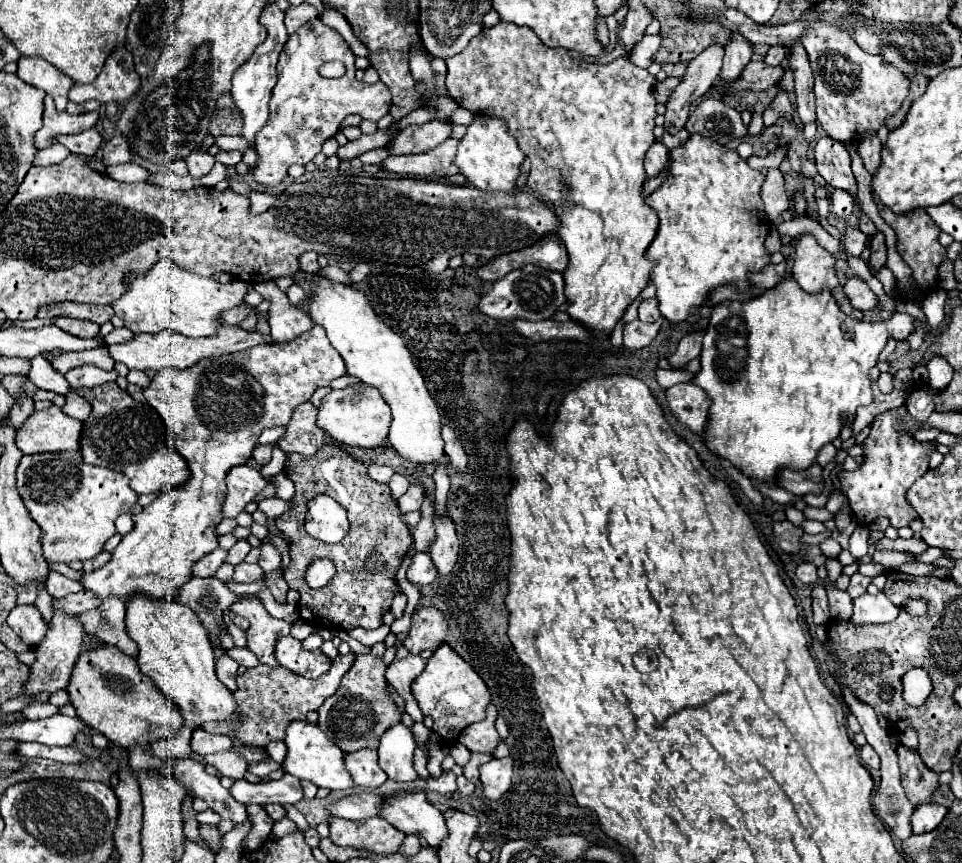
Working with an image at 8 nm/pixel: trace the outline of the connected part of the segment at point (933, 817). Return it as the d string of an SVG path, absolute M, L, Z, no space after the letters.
M920 804L912 814L912 830L914 834L924 834L934 830L946 816L946 808L940 804Z

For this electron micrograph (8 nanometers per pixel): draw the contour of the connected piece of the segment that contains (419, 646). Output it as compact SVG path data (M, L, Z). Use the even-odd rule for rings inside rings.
M416 608L412 614L412 626L402 642L410 654L420 654L422 650L436 650L448 636L448 622L440 610Z

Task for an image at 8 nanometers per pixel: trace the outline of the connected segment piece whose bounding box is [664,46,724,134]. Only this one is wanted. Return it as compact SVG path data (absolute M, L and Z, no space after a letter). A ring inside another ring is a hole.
M708 46L688 64L686 76L682 78L680 86L672 92L666 104L666 114L664 114L666 132L674 134L680 128L684 128L690 114L690 104L702 98L708 92L708 88L714 84L714 80L720 76L722 54L724 46Z

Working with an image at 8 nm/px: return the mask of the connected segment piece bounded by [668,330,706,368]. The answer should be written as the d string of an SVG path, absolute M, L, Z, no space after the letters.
M696 330L696 332L688 332L688 334L680 340L676 352L668 358L670 364L672 364L672 368L680 368L680 366L684 366L686 362L690 362L690 360L694 360L694 358L700 356L700 348L702 348L702 338L704 338L704 334L706 334L706 330Z

